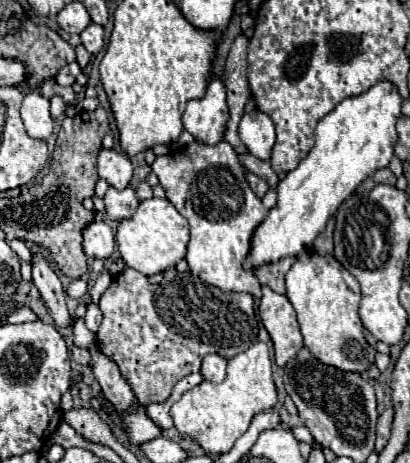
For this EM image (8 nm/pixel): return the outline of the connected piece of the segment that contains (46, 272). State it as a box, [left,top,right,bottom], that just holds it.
[33,251,69,325]

